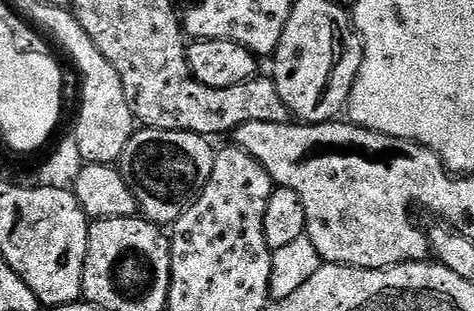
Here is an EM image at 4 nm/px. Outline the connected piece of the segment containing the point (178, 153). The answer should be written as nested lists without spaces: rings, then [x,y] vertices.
[[[145,127],[133,132],[130,142],[126,142],[126,150],[122,150],[118,167],[122,178],[126,178],[126,186],[136,193],[136,206],[143,219],[161,226],[175,225],[176,219],[200,197],[206,182],[212,178],[216,157],[214,148],[208,144],[211,143],[205,137],[193,132]]]

